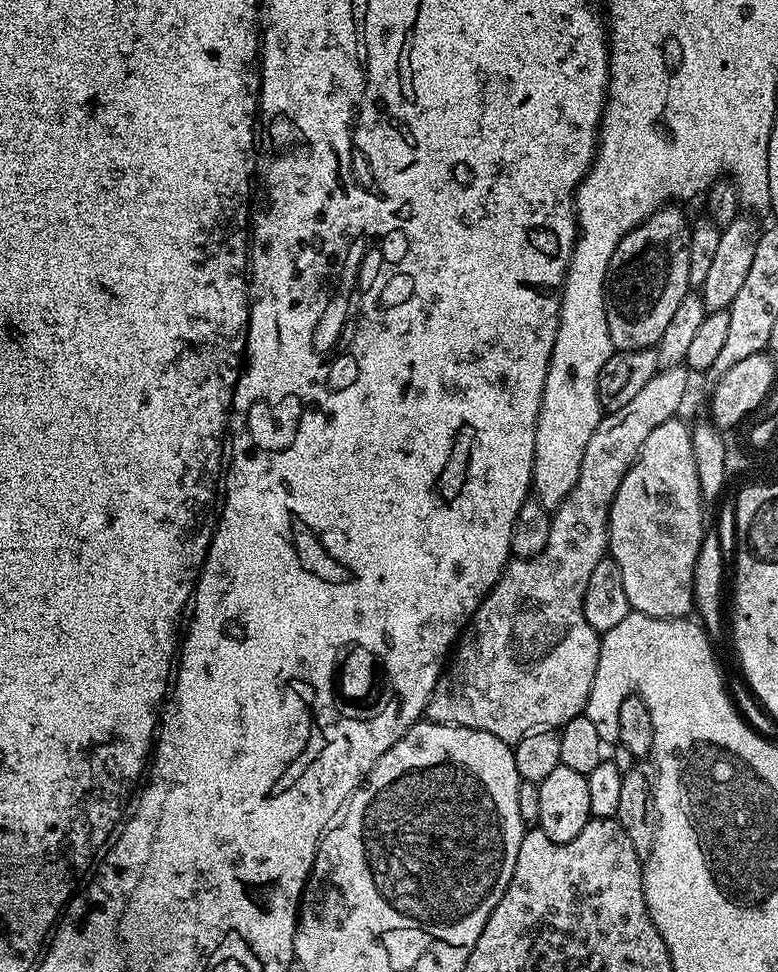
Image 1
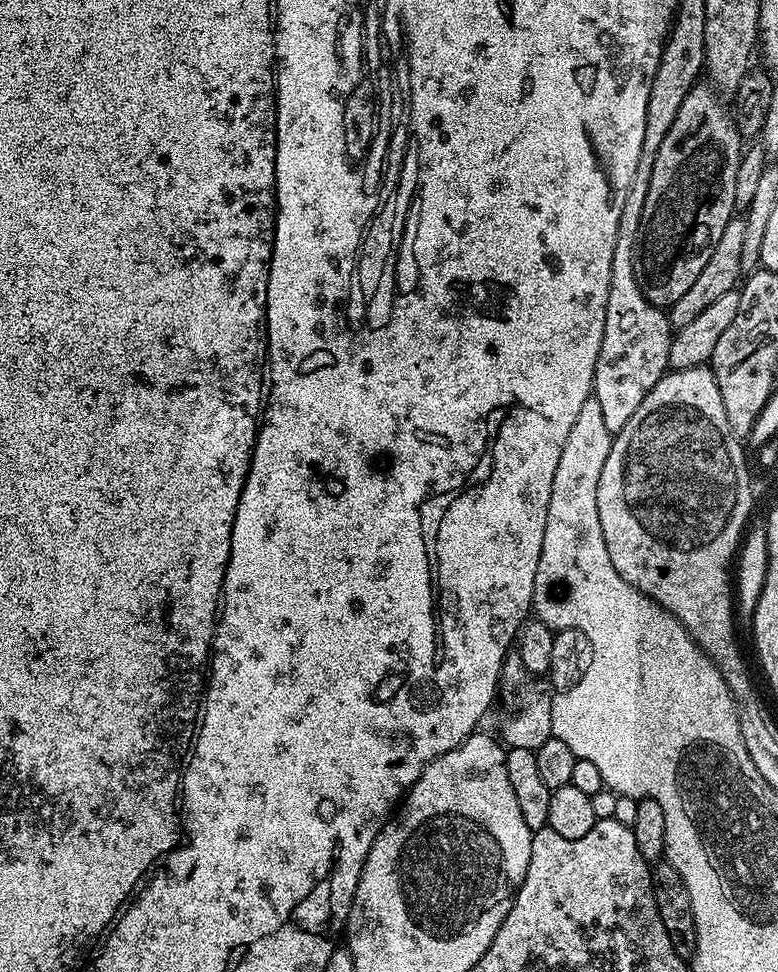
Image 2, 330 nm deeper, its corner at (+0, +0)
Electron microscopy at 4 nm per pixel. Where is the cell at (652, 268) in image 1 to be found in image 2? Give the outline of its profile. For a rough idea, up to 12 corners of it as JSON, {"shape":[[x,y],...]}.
{"shape":[[689,87],[650,160],[631,279],[667,309],[737,211],[736,121]]}

